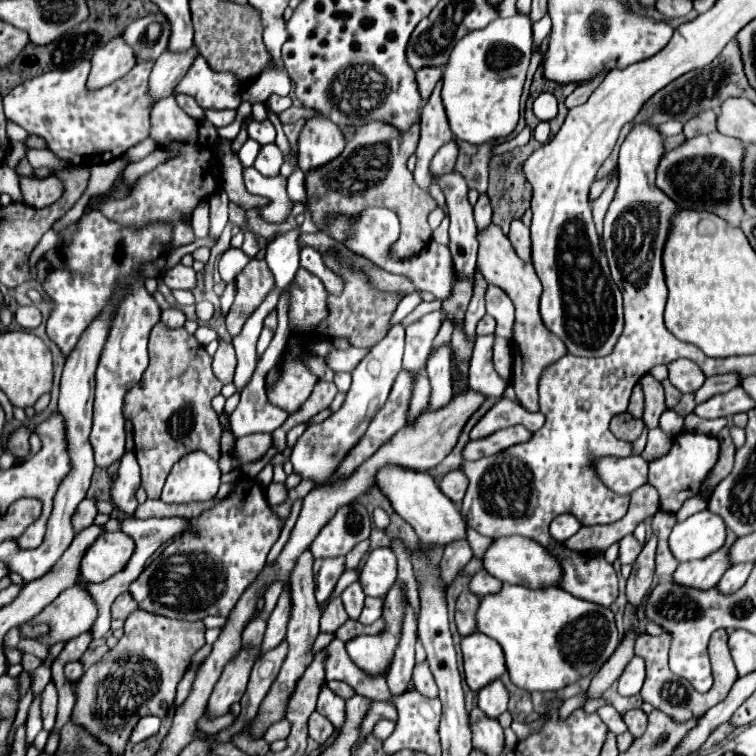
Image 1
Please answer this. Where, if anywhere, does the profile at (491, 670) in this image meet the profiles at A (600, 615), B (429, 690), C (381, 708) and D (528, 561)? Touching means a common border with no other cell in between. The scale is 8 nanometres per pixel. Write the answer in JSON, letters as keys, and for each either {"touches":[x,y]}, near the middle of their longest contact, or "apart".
{"A":{"touches":[499,646]},"B":"apart","C":"apart","D":"apart"}

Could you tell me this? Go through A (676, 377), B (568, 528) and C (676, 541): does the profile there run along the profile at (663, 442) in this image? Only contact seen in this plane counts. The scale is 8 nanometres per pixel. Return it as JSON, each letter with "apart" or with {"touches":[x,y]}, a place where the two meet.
{"A":"apart","B":"apart","C":"apart"}

